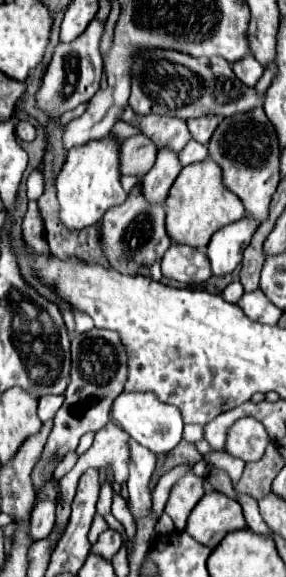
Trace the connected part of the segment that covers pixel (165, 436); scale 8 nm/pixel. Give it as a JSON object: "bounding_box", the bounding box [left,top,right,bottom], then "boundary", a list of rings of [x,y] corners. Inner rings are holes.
{"bounding_box":[111,393,183,453],"boundary":[[[121,393],[117,401],[113,401],[111,415],[137,443],[145,445],[153,453],[169,453],[183,437],[181,411],[177,411],[173,405],[159,403],[159,399],[149,393]]]}

